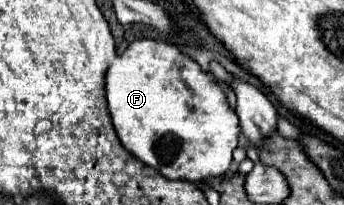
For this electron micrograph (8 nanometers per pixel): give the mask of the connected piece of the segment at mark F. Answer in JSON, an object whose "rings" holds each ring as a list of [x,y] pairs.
{"rings":[[[154,39],[130,43],[126,51],[108,67],[106,99],[116,135],[124,149],[144,165],[158,169],[158,173],[164,177],[204,181],[208,177],[222,177],[228,171],[232,163],[232,151],[238,147],[238,117],[228,107],[220,85],[212,81],[196,61],[178,51],[176,45]]]}

